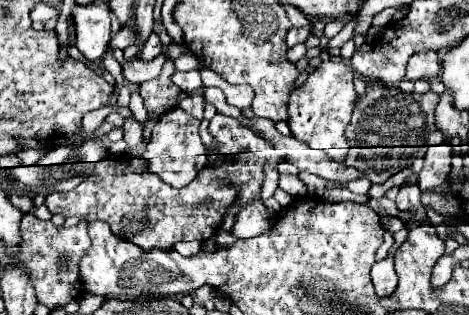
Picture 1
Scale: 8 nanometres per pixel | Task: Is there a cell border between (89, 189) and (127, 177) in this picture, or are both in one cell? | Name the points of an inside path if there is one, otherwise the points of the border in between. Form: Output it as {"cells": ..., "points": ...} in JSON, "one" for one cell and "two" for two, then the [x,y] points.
{"cells":"one","points":[[123,186]]}

